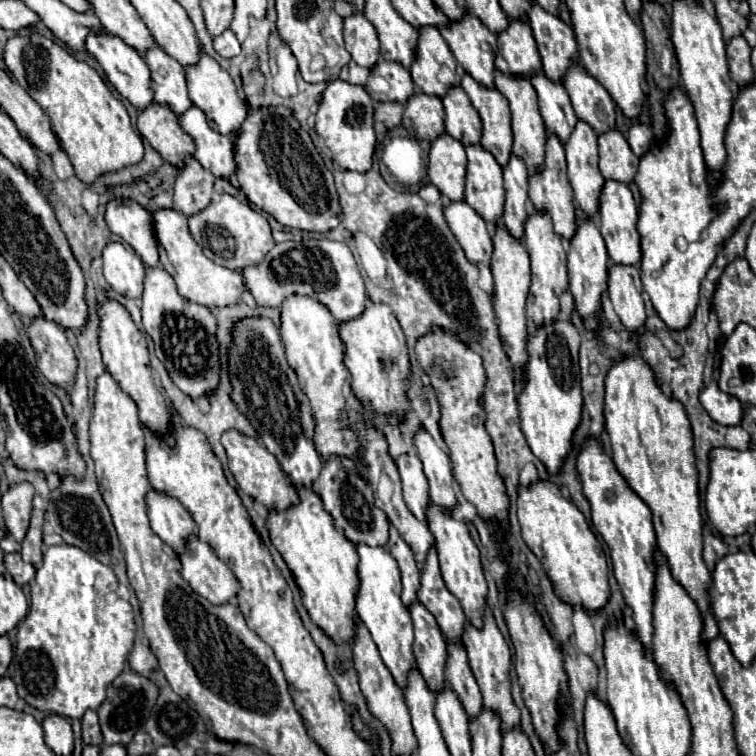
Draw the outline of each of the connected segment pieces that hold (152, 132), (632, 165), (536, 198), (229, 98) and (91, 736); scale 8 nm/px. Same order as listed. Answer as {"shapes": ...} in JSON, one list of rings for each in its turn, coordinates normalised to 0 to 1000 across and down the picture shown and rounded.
{"shapes":[[[[200,135],[189,148],[184,148],[184,156],[181,156],[181,172],[184,177],[218,209],[224,209],[224,214],[229,220],[237,222],[237,212],[242,212],[242,201],[258,201],[258,196],[253,196],[253,180],[247,180],[239,169],[237,169],[237,161],[234,161],[234,153],[229,151],[229,146],[221,140],[221,138],[208,138],[208,135]]],[[[808,172],[792,180],[792,225],[800,238],[835,243],[843,230],[843,220],[845,209],[837,204],[819,172]]],[[[729,180],[724,183],[724,193],[721,193],[721,222],[710,230],[705,230],[700,235],[700,262],[708,272],[710,280],[721,280],[729,286],[731,291],[731,304],[737,312],[753,317],[761,304],[763,304],[763,296],[761,296],[761,272],[758,272],[758,249],[750,238],[750,220],[747,220],[747,198],[739,188],[737,180]]],[[[266,63],[263,82],[255,85],[255,87],[245,87],[245,103],[247,103],[247,119],[250,119],[253,135],[258,140],[269,143],[269,148],[279,159],[282,169],[287,175],[295,175],[295,177],[311,177],[316,164],[321,164],[321,159],[327,156],[327,143],[319,135],[319,130],[313,127],[313,119],[311,119],[311,111],[308,111],[306,101],[290,87],[290,82],[284,77],[279,77]]],[[[115,939],[112,947],[107,950],[107,958],[110,958],[110,981],[112,984],[134,984],[136,981],[126,939]]]]}

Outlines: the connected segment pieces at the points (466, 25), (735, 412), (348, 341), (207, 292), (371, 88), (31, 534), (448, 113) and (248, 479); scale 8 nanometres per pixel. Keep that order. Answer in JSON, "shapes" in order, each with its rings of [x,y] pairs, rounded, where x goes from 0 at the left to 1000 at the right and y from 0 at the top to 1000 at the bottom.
{"shapes":[[[[618,19],[610,29],[583,37],[583,48],[594,58],[604,82],[618,98],[628,103],[642,116],[655,116],[655,74],[657,74],[657,48],[649,45],[634,24]]],[[[951,447],[946,452],[946,466],[943,466],[943,497],[940,505],[935,511],[927,513],[925,521],[925,532],[927,537],[935,542],[935,548],[956,561],[956,563],[978,563],[985,548],[985,537],[967,521],[959,521],[951,516],[948,503],[951,503],[951,479],[954,479],[954,468],[951,460],[956,458],[956,447]]],[[[485,399],[485,407],[478,418],[448,429],[454,460],[456,460],[456,484],[467,497],[467,516],[472,526],[488,540],[515,548],[517,553],[538,545],[538,497],[541,497],[541,471],[536,458],[533,437],[515,402]]],[[[213,275],[213,278],[205,278],[200,283],[200,288],[202,288],[202,304],[205,304],[208,325],[210,325],[213,349],[231,368],[234,384],[242,394],[261,399],[261,402],[269,402],[274,407],[306,405],[306,402],[316,399],[316,392],[321,386],[319,365],[303,354],[284,349],[282,344],[276,344],[269,336],[263,323],[250,310],[247,286],[242,286],[239,280],[234,280],[229,275]]],[[[501,79],[496,93],[488,98],[485,122],[499,135],[528,135],[536,138],[549,124],[549,111],[541,93],[530,85]]],[[[44,675],[41,680],[41,696],[36,701],[36,709],[28,717],[28,735],[33,743],[44,746],[46,751],[52,751],[52,746],[57,746],[57,714],[54,714],[54,698],[57,698],[57,677],[54,675]]],[[[597,116],[586,130],[591,177],[612,193],[636,190],[636,156],[610,116]]],[[[300,569],[292,577],[292,587],[303,606],[303,622],[311,630],[316,646],[329,653],[337,664],[348,667],[351,672],[382,672],[385,667],[396,664],[396,653],[390,651],[385,632],[369,619],[369,611],[348,587],[343,587],[337,579],[324,577],[316,569]]]]}

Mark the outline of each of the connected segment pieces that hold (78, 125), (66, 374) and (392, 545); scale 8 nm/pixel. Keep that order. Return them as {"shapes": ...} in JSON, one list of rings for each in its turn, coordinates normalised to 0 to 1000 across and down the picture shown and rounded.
{"shapes":[[[[52,42],[12,50],[4,77],[25,114],[65,153],[67,169],[97,214],[104,238],[120,243],[136,228],[181,217],[189,209],[189,188],[176,172],[163,135],[147,124],[136,103],[115,82],[97,77],[86,63]]],[[[52,421],[36,429],[36,442],[46,460],[49,487],[73,511],[94,516],[102,495],[102,474],[86,439],[67,423]]],[[[517,693],[515,696],[515,717],[512,725],[517,735],[525,741],[528,754],[530,754],[530,767],[533,767],[533,799],[541,802],[552,794],[552,780],[554,780],[554,749],[549,743],[549,735],[538,717],[530,712],[525,698]]]]}

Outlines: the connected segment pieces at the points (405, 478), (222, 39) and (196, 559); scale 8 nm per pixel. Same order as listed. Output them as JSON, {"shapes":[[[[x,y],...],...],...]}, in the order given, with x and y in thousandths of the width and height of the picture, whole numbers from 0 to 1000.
{"shapes":[[[[546,595],[528,603],[525,619],[530,627],[536,667],[549,680],[552,688],[560,688],[560,672],[565,672],[567,646],[565,646],[565,632],[560,630],[560,616],[554,614],[552,598]]],[[[298,40],[295,45],[284,48],[282,61],[284,61],[287,71],[295,74],[295,77],[311,77],[319,69],[319,58],[316,58],[313,48],[306,40]]],[[[253,712],[253,722],[239,735],[239,759],[253,778],[284,802],[306,796],[316,786],[316,770],[306,751],[290,741],[282,725]]]]}

